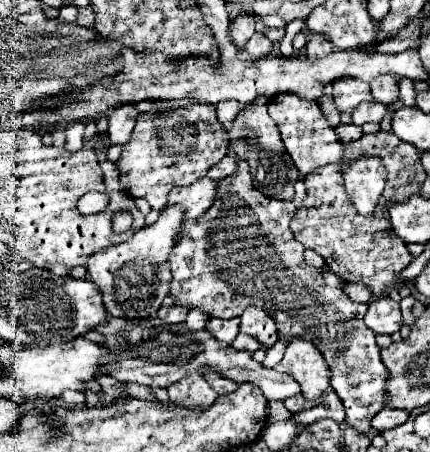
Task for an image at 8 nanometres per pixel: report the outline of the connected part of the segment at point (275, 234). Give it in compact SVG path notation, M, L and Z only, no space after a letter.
M248 168L220 180L218 202L214 202L214 206L196 220L186 220L182 228L182 236L170 256L170 268L174 276L170 296L178 306L202 308L212 318L222 320L240 316L248 306L256 306L274 318L280 340L292 340L298 336L312 342L328 362L330 386L342 398L346 408L344 422L358 434L366 434L370 430L372 416L384 408L382 390L386 388L386 368L380 360L380 348L374 340L376 334L364 324L368 306L352 302L342 288L326 286L322 272L304 262L304 246L294 240L288 228L294 212L296 206L292 202L272 200L258 192L252 184Z

